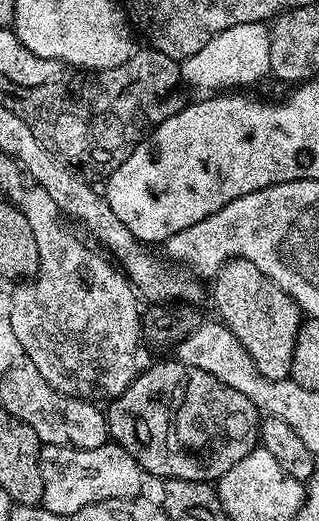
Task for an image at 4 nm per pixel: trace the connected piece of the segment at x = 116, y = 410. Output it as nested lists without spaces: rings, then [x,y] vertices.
[[[175,359],[160,361],[145,373],[144,370],[137,372],[130,387],[126,387],[126,391],[107,406],[106,416],[109,438],[122,446],[140,464],[145,474],[152,476],[153,473],[159,479],[173,477],[209,483],[226,475],[234,463],[242,463],[242,459],[257,448],[262,420],[260,410],[246,399],[246,395],[242,395],[242,391],[234,391],[234,387],[226,387],[222,379]]]

